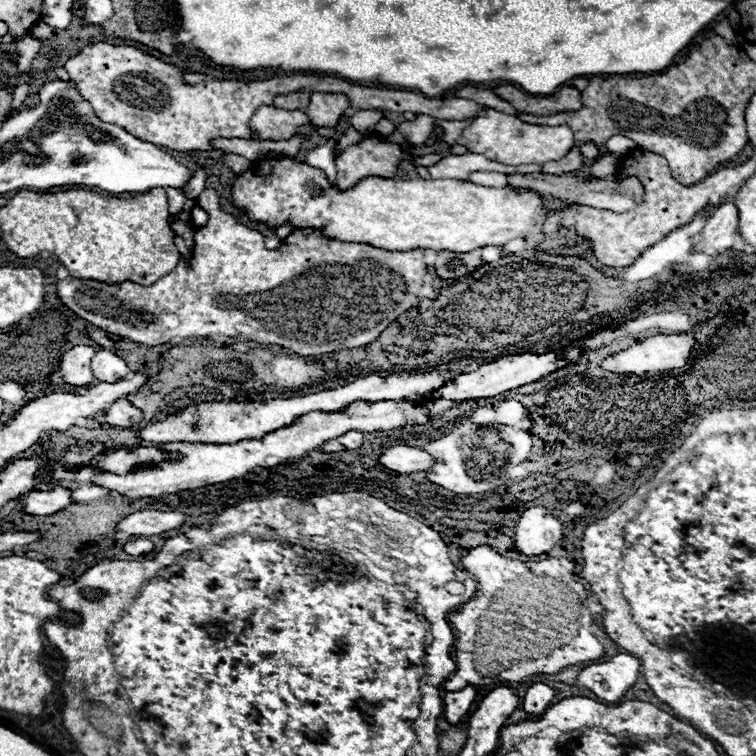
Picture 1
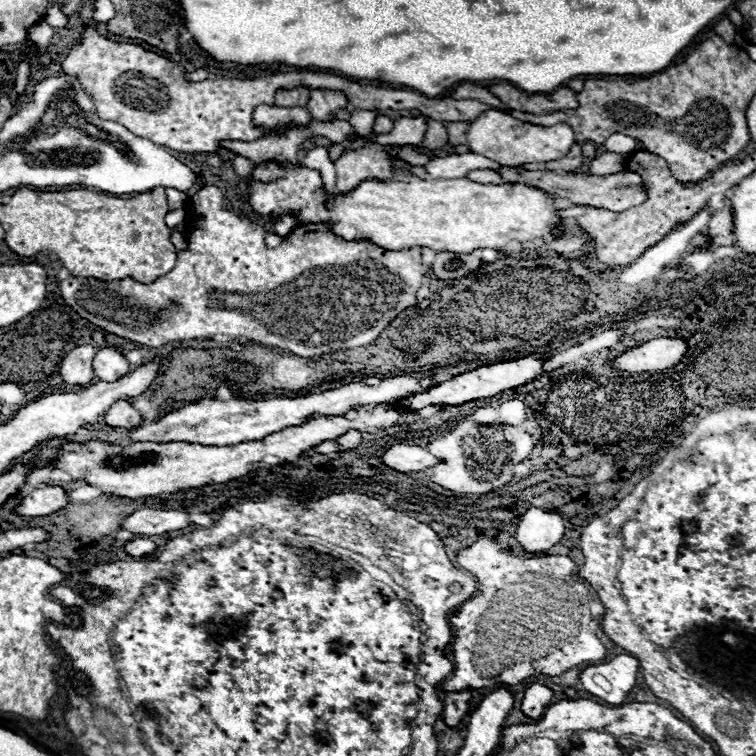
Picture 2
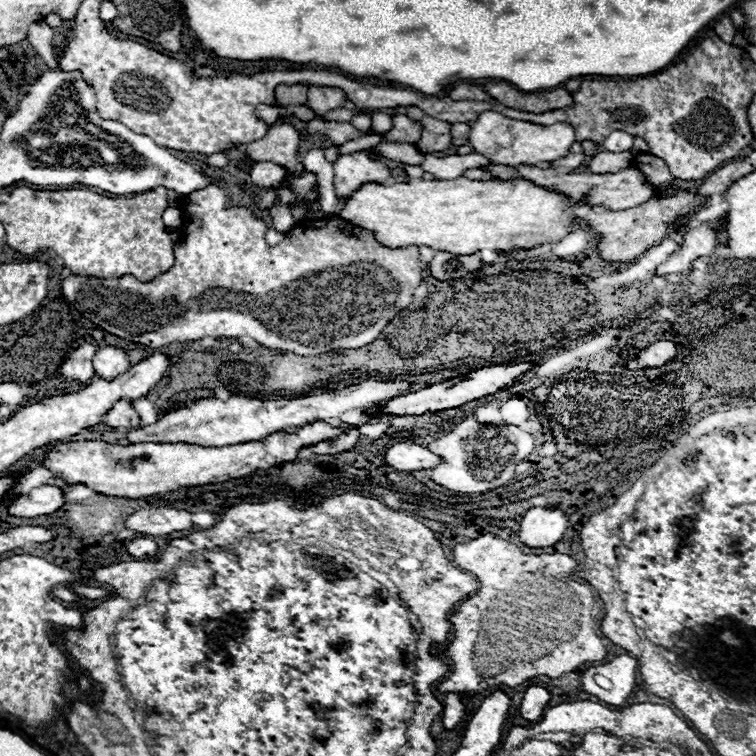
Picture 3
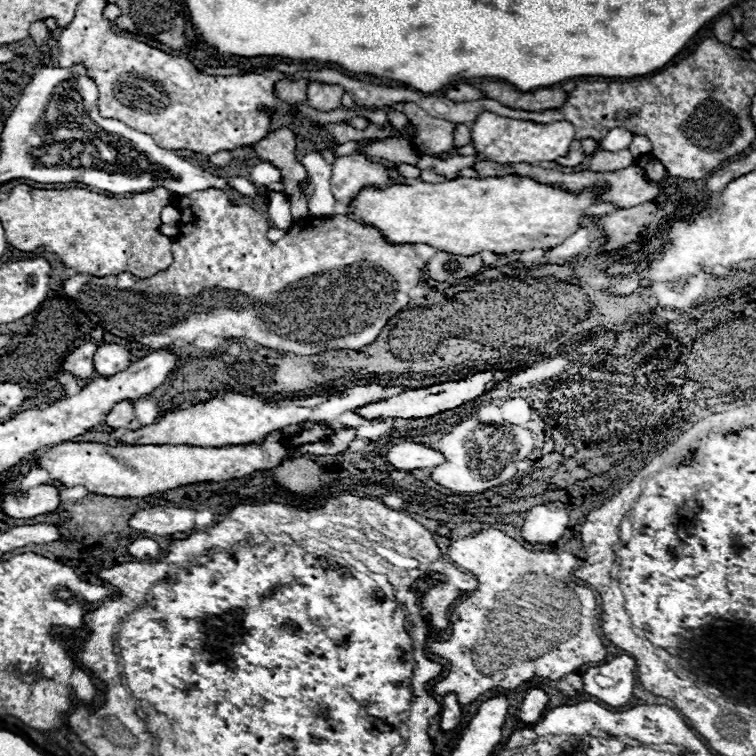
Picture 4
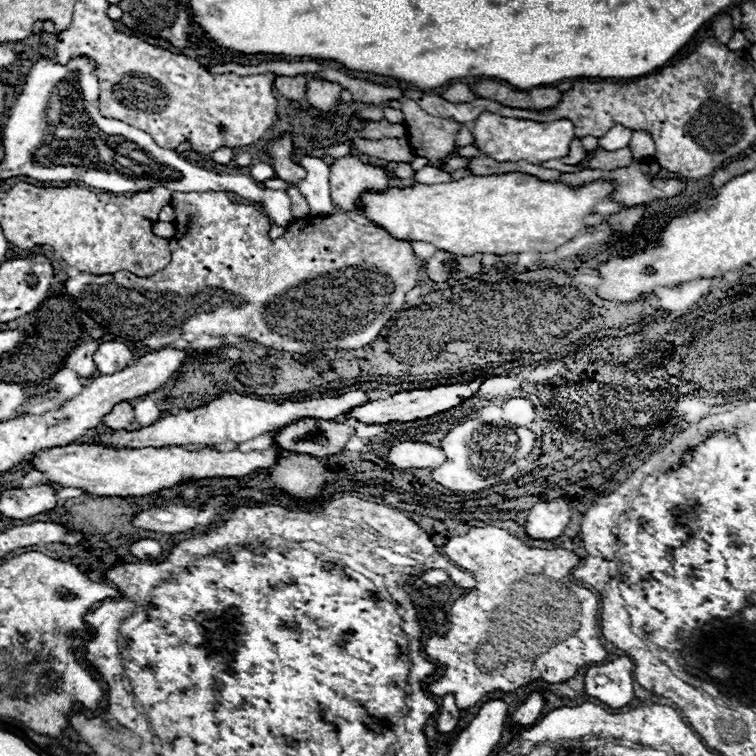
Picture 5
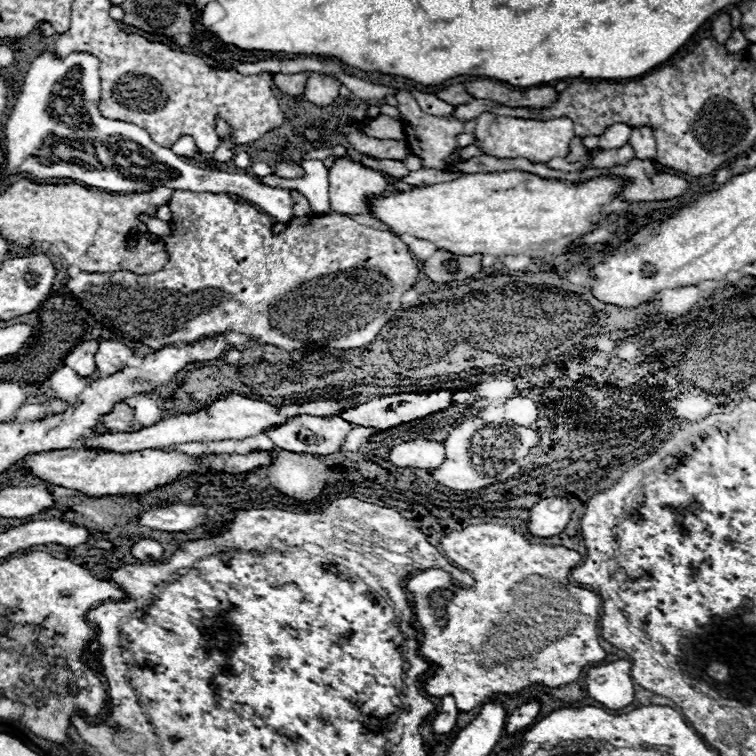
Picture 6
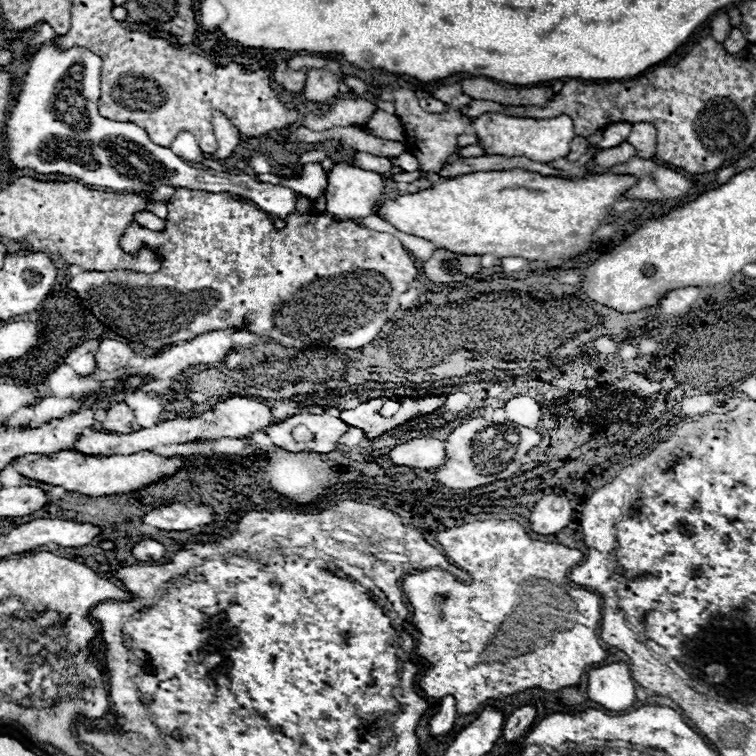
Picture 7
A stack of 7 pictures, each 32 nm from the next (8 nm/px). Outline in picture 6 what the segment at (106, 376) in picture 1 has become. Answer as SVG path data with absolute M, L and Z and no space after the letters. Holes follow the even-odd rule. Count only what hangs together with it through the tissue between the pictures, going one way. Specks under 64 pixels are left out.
M102 340L100 342L100 348L94 356L96 360L96 368L104 374L114 374L122 368L128 366L128 360L134 356L134 352L122 344L122 342L116 342L116 340Z

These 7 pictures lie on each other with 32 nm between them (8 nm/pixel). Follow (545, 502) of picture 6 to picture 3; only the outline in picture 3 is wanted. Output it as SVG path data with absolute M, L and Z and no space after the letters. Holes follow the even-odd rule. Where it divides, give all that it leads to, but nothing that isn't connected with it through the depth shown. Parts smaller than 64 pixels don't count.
M558 506L530 508L520 522L520 540L530 548L554 546L562 540L568 516Z

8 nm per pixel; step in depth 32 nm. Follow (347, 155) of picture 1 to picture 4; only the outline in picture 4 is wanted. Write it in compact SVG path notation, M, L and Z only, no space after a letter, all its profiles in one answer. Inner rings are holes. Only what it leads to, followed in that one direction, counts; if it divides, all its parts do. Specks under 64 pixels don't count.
M364 154L340 156L332 164L332 194L336 202L350 206L356 194L366 186L384 188L388 186L388 170L382 164L374 164Z

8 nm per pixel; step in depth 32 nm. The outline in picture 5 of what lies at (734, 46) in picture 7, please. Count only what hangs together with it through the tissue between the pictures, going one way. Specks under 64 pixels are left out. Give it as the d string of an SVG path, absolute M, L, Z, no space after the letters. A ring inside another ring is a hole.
M740 30L735 31L731 40L727 43L727 47L730 50L736 51L744 48L749 48L751 43L745 38L745 36L740 32Z

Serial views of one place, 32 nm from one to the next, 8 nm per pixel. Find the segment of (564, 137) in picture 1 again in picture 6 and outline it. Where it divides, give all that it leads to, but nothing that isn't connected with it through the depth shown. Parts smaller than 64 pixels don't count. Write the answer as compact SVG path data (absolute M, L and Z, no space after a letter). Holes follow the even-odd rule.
M484 112L476 118L474 136L484 154L492 154L496 158L528 158L530 162L548 162L550 158L564 158L568 154L568 144L574 138L574 124L570 118L562 116L550 122L552 124L528 124L524 118L508 118Z

